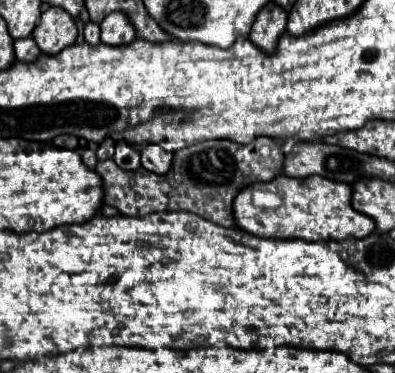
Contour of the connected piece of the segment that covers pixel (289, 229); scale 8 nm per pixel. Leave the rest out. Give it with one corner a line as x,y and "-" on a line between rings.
276,176
266,184
254,184
282,196
284,204
276,210
262,210
252,206
252,186
238,192
234,198
234,216
236,224
262,238
302,238
308,242
318,240
346,240
346,238
366,238
376,230
376,224
370,216
360,214
352,208
352,186
336,180
326,180
324,176
308,176
308,178
290,178

